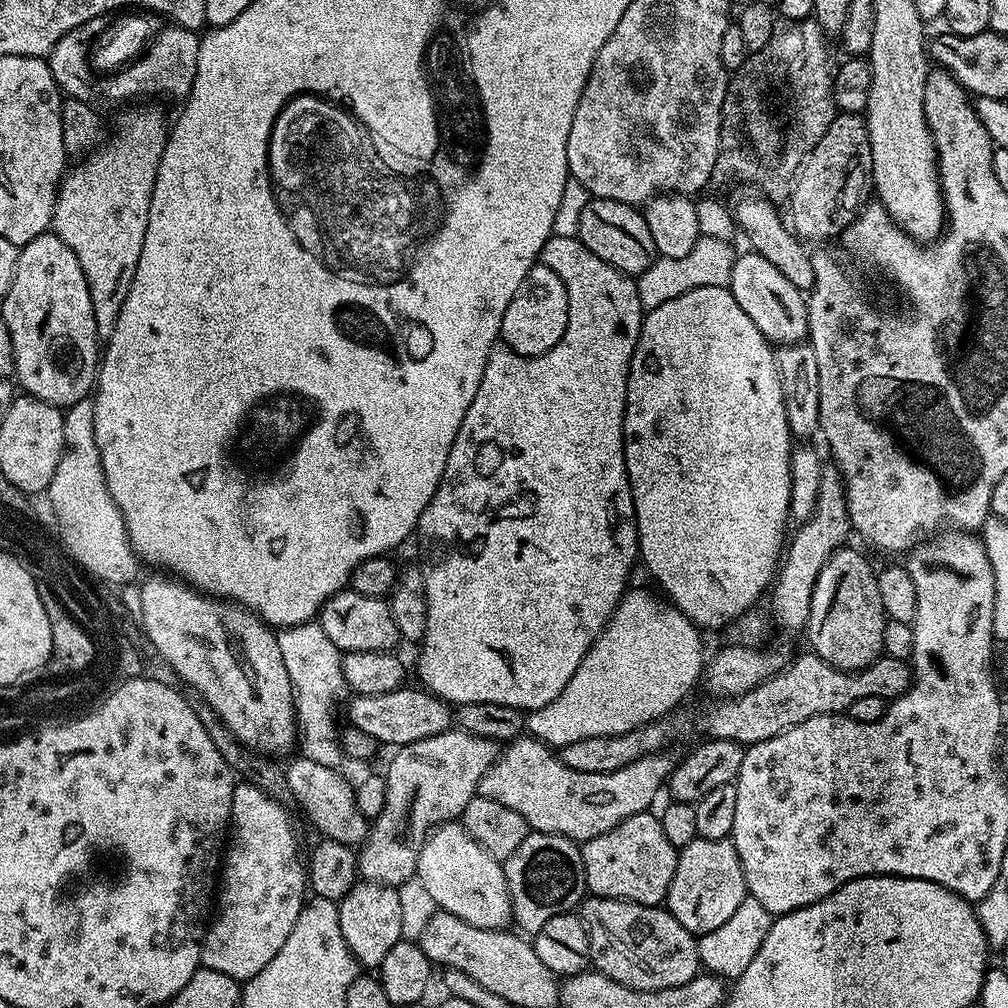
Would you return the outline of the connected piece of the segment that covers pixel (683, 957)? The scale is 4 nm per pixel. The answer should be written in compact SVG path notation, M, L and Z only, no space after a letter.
M589 895L583 901L582 919L590 938L590 954L595 971L639 992L674 989L690 982L701 969L697 937L665 907L635 904Z

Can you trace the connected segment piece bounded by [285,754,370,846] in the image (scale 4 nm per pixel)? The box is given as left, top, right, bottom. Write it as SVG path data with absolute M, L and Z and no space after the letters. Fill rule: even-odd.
M303 754L297 755L297 760L288 760L285 763L285 772L286 779L290 782L290 790L296 799L295 807L301 808L308 815L309 822L320 831L321 837L353 846L364 843L370 824L356 805L353 781L348 781L336 768L318 766L318 762L310 762L310 758Z

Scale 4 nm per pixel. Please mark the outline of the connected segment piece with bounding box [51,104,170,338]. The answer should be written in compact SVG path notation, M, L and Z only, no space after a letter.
M144 104L141 108L132 108L116 120L116 129L111 129L105 143L93 148L87 156L67 169L56 192L56 205L52 215L51 231L55 232L70 250L86 274L90 290L90 302L94 306L94 322L101 337L108 337L122 314L122 302L130 294L130 282L134 282L134 270L138 266L138 257L142 254L142 238L146 238L146 226L150 218L150 198L154 182L158 178L158 166L162 162L162 150L170 131L170 120L164 117L160 108L151 108Z

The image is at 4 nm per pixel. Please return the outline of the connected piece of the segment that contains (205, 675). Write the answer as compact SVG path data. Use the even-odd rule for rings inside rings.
M164 574L152 576L140 588L140 614L139 623L142 625L143 635L146 640L152 643L152 648L197 692L196 696L212 708L214 714L233 733L235 740L240 745L251 750L253 753L267 754L270 757L279 757L279 752L288 752L298 740L298 725L296 723L296 699L290 686L290 674L286 674L286 662L282 662L282 650L278 650L278 638L276 632L254 612L247 608L241 608L239 604L231 603L227 600L213 598L207 594L201 594L191 584L181 582L176 578L169 578Z

